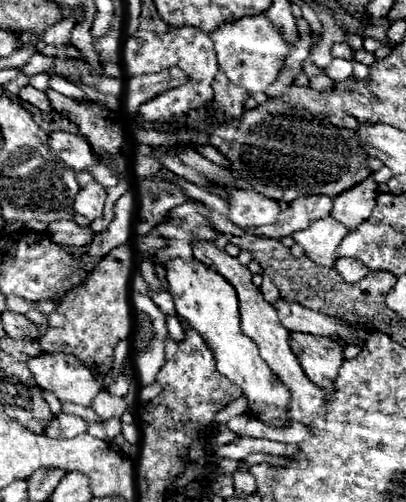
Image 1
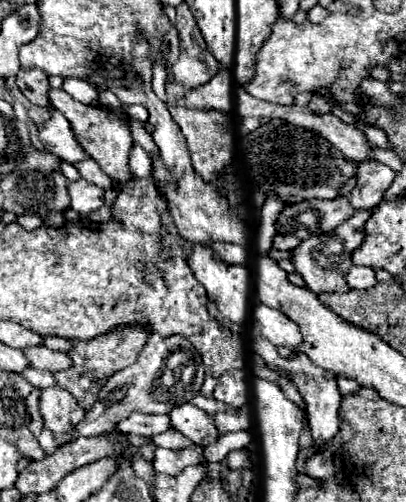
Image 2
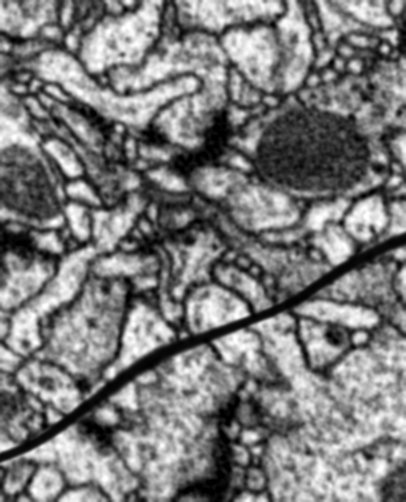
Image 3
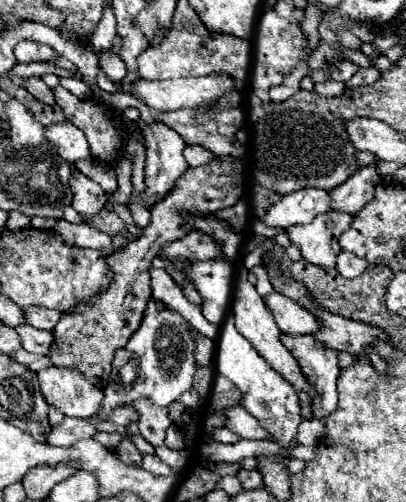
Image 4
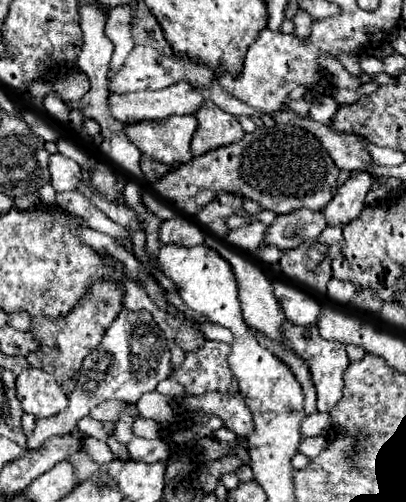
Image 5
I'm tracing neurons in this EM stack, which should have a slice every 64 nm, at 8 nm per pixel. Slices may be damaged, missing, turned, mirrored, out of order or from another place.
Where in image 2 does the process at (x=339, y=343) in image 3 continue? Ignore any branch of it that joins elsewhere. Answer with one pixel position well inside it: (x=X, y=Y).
(x=318, y=388)

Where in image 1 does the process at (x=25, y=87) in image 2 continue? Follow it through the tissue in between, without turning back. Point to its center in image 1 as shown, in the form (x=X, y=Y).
(x=36, y=98)

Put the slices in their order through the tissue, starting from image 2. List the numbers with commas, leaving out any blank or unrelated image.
2, 5, 4, 1, 3

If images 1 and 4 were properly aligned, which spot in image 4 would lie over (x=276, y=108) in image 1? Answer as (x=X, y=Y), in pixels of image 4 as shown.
(x=279, y=103)

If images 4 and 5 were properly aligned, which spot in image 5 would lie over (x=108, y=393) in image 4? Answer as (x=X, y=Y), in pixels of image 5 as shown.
(x=81, y=387)

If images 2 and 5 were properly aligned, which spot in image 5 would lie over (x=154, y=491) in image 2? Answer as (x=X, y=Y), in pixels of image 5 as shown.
(x=129, y=483)

